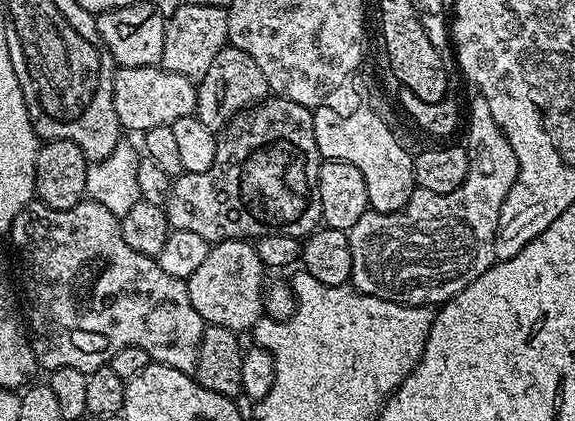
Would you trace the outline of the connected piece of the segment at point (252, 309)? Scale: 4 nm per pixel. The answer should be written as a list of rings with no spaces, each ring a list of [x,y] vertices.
[[[249,241],[213,243],[200,268],[185,279],[188,300],[192,300],[192,308],[200,312],[202,321],[211,326],[223,326],[235,332],[253,331],[255,324],[264,316],[262,273],[264,267],[260,256]]]

